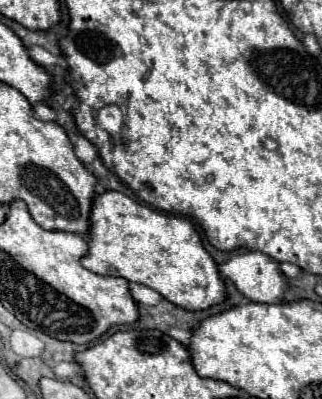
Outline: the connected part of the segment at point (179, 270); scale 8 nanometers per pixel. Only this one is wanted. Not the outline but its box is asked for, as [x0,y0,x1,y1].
[80,191,226,311]

